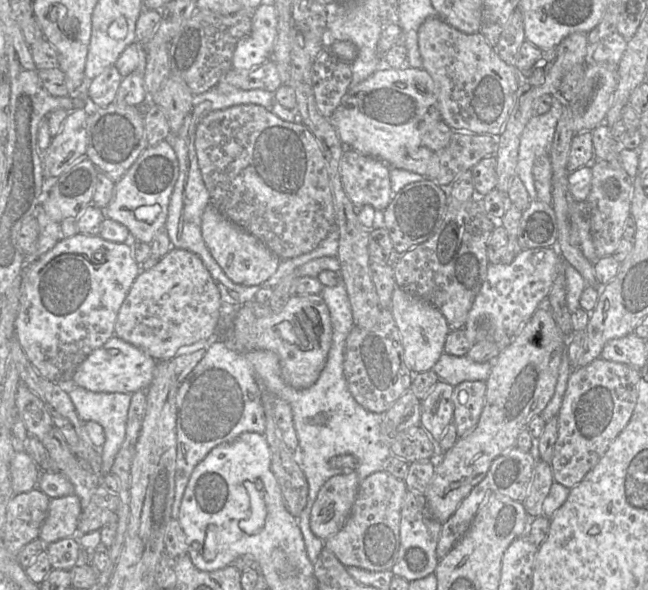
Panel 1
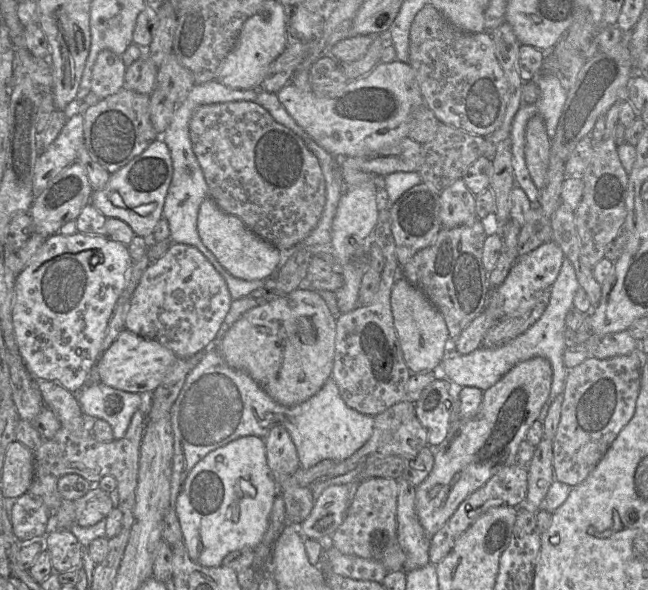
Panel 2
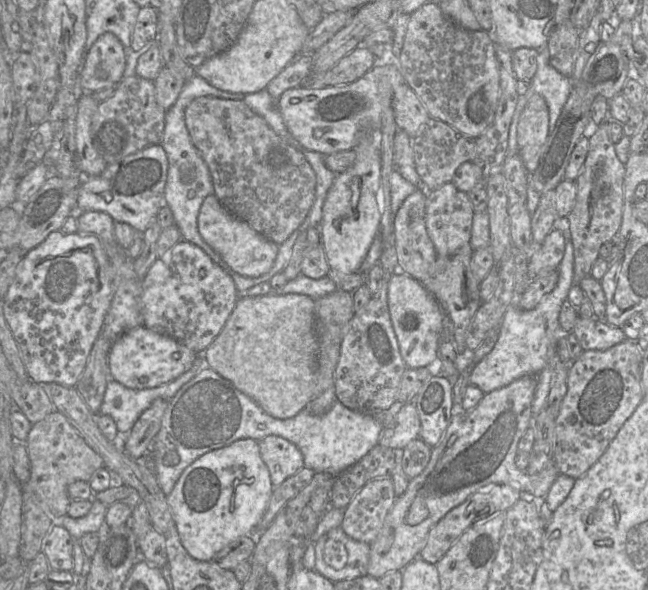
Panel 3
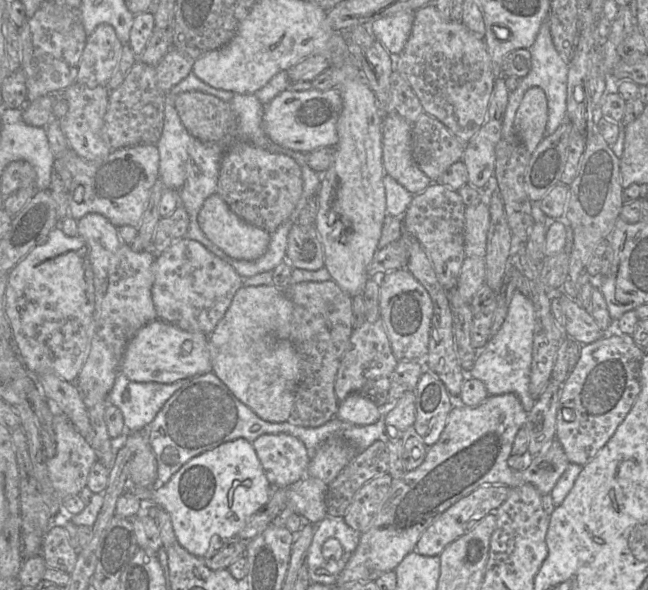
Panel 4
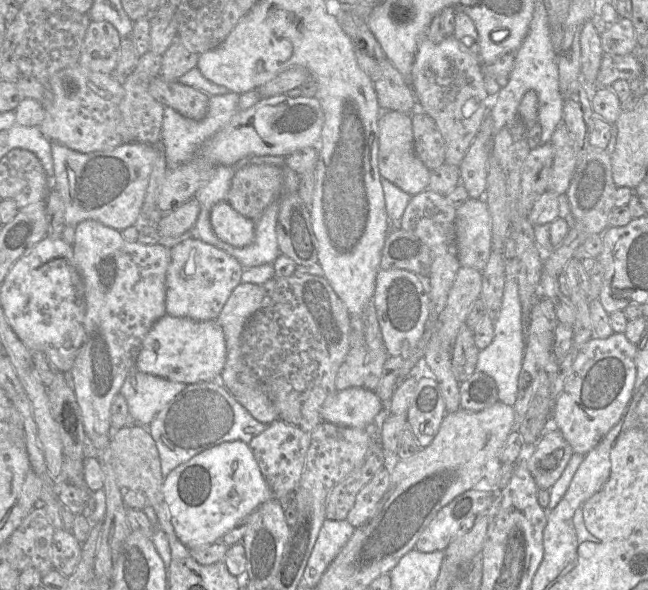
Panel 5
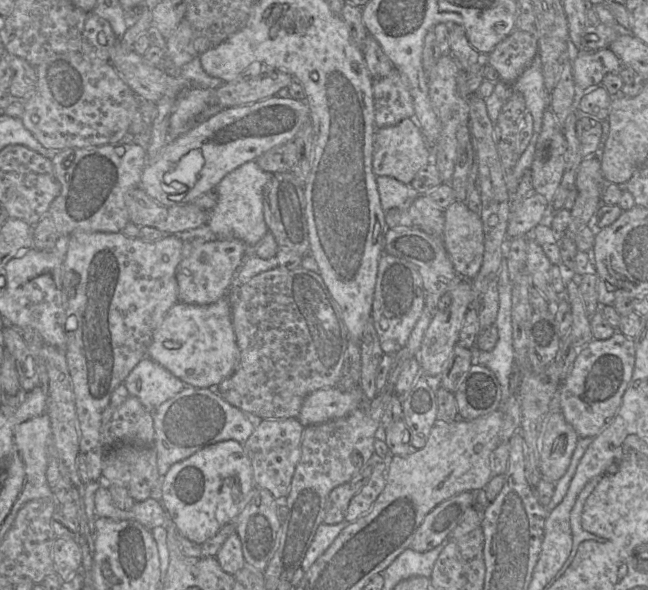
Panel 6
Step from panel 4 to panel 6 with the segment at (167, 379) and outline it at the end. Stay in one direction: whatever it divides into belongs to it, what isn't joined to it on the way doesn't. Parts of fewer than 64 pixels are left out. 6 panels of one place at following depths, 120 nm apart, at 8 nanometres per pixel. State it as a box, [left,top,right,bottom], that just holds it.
[146,289,240,389]

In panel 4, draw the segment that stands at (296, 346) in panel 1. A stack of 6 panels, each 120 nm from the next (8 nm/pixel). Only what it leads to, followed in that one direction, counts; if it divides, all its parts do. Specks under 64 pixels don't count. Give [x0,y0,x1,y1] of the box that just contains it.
[208,284,299,422]

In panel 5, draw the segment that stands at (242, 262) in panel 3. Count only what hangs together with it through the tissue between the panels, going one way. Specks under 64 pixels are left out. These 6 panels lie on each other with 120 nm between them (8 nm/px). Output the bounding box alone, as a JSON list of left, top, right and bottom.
[210,202,254,248]

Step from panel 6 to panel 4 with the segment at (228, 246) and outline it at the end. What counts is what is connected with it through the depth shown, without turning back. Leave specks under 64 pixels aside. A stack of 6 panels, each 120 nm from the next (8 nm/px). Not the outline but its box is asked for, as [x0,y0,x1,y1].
[152,237,243,335]

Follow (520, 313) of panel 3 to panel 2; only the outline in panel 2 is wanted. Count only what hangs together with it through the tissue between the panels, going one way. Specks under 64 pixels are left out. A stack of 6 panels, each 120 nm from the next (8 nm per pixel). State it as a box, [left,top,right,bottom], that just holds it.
[438,257,580,422]

